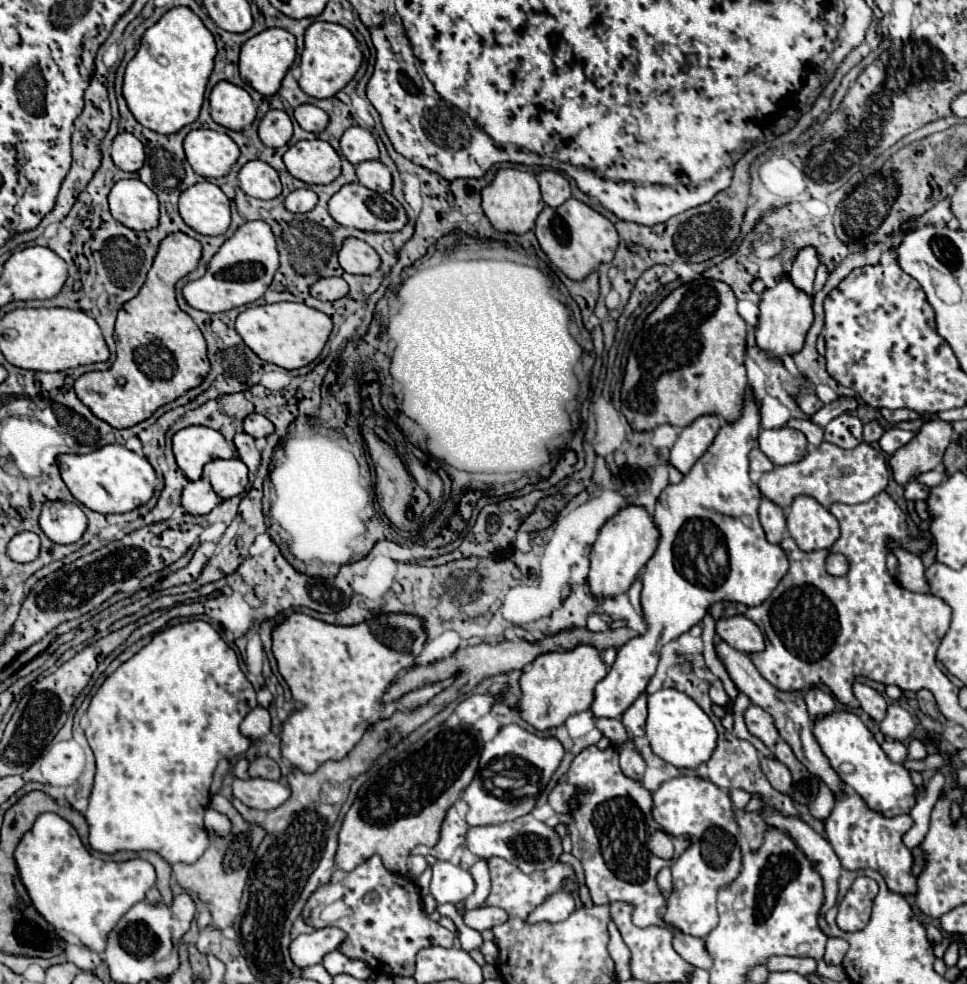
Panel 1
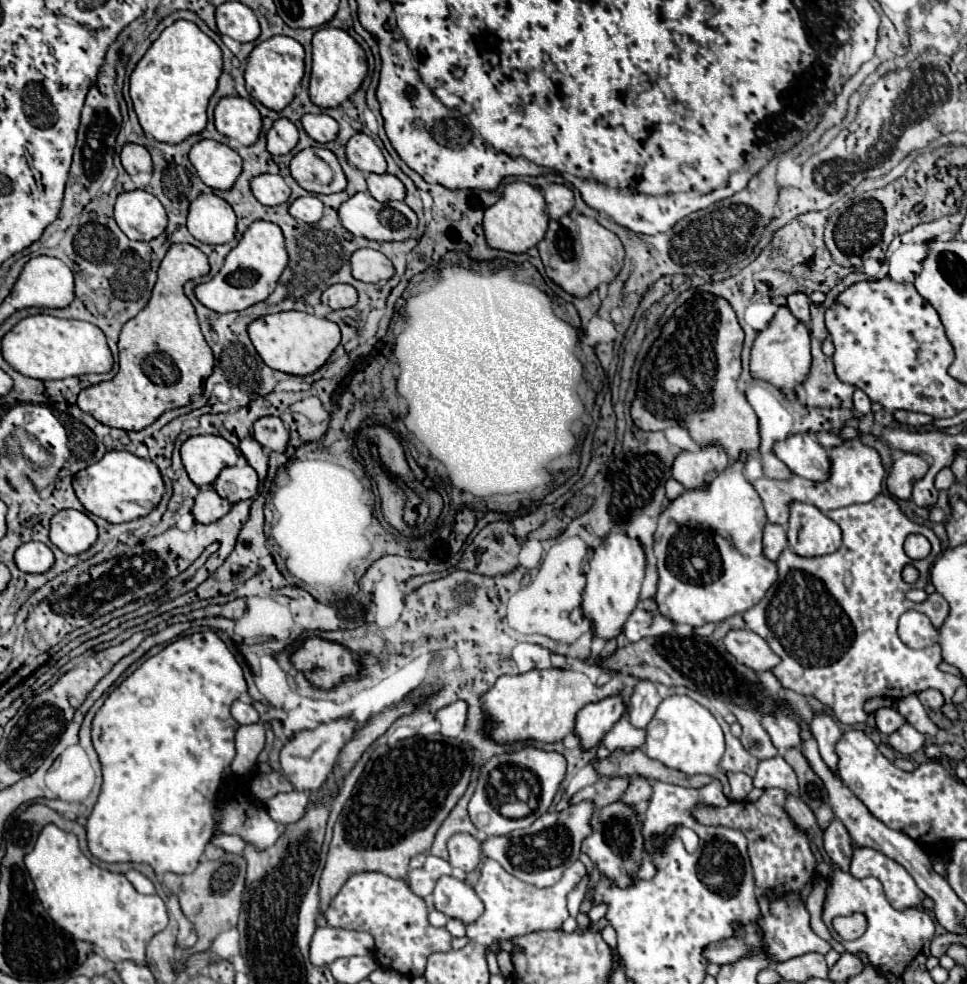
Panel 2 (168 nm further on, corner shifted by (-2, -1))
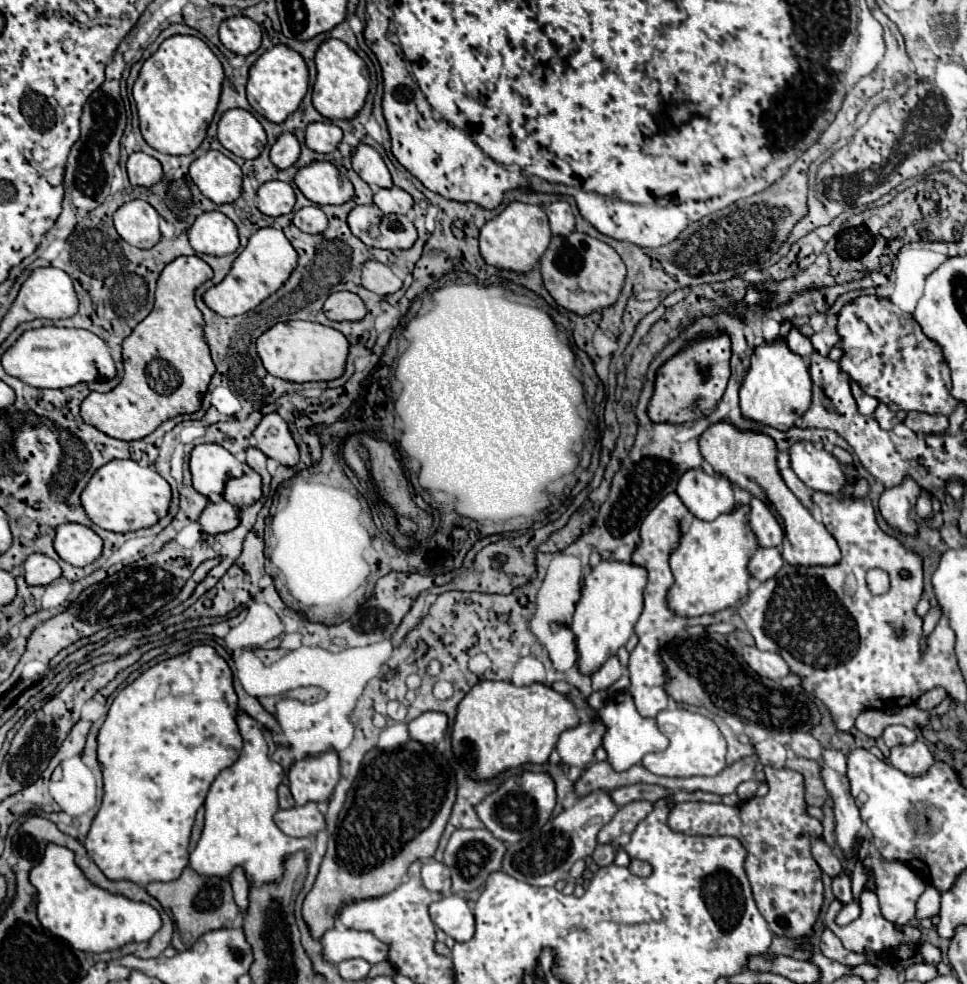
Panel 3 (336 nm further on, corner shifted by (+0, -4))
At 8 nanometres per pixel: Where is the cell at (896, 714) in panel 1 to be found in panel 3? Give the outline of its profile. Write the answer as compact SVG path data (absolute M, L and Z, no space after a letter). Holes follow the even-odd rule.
M917 740L911 746L891 748L891 756L889 756L889 764L909 776L923 776L933 762L935 762L933 754L929 752L927 744L921 740Z

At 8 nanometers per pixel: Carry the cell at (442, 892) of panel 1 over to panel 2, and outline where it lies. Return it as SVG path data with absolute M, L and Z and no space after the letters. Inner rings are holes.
M445 875L437 881L433 891L433 905L437 911L461 919L465 925L473 923L483 911L483 903L475 889L467 881L459 881L451 875Z

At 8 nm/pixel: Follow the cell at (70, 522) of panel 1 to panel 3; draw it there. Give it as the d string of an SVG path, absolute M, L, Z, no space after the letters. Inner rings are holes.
M63 524L55 536L55 552L73 566L87 566L103 552L103 540L87 526Z

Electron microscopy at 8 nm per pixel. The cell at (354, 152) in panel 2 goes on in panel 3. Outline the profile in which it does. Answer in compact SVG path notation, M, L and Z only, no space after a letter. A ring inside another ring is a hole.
M357 146L353 150L353 170L369 184L369 186L377 186L377 188L391 188L393 180L391 174L383 162L383 158L379 156L379 152L371 146Z

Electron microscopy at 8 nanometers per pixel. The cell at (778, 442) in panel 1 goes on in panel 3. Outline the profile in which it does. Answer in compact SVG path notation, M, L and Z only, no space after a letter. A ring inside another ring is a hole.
M797 442L791 448L791 468L805 486L825 494L839 494L847 484L839 460L825 450L817 450L811 442Z

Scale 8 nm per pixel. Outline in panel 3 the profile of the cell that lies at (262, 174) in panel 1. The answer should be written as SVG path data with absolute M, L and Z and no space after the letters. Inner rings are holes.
M265 182L257 192L257 208L265 216L283 216L289 214L295 206L295 192L287 182Z

